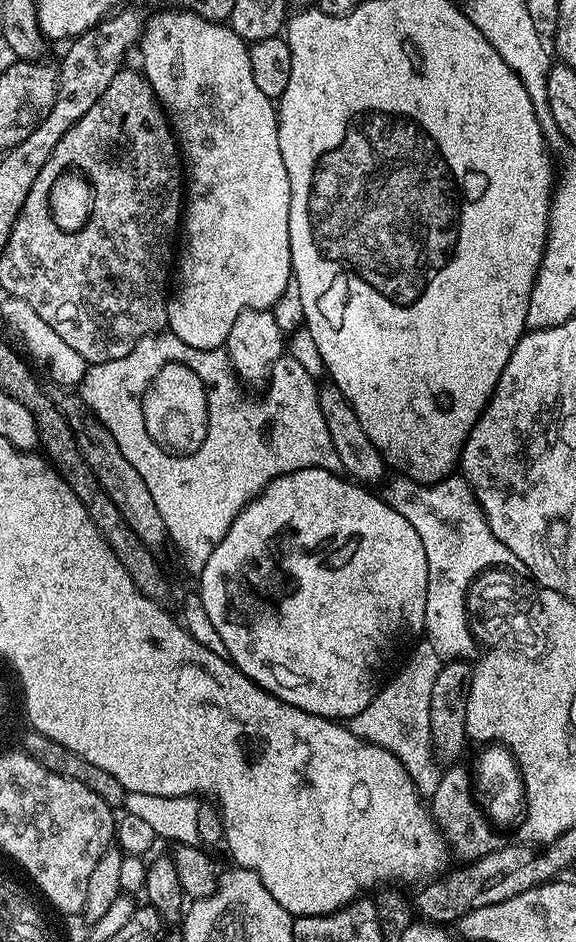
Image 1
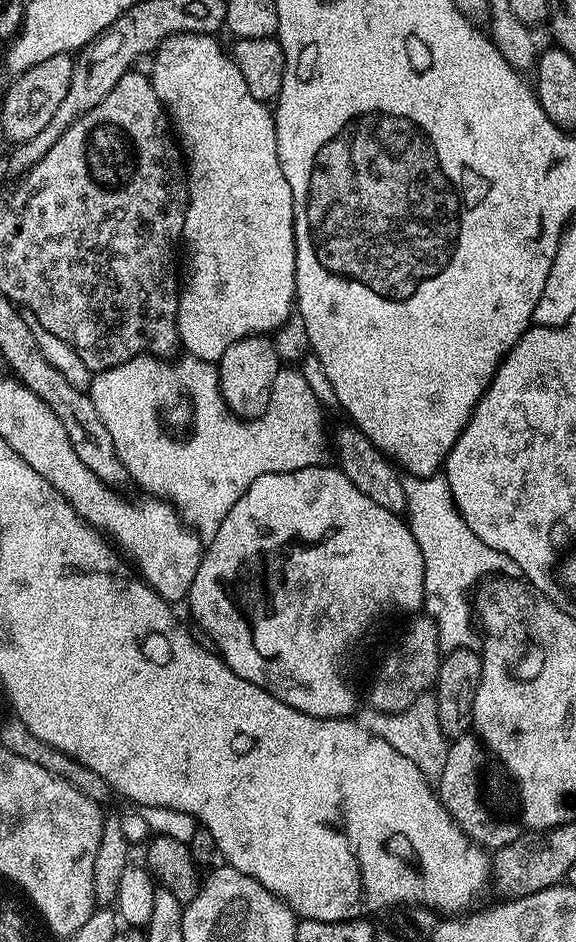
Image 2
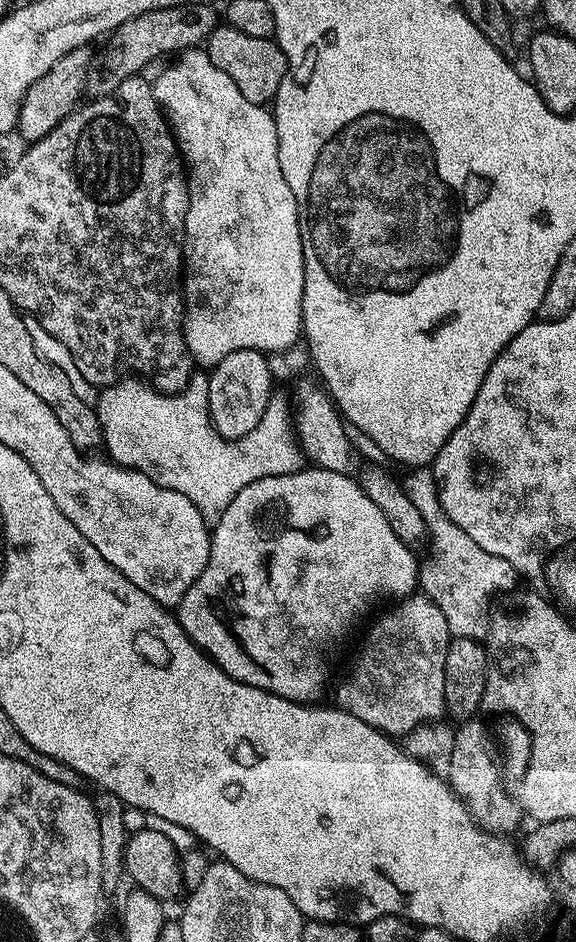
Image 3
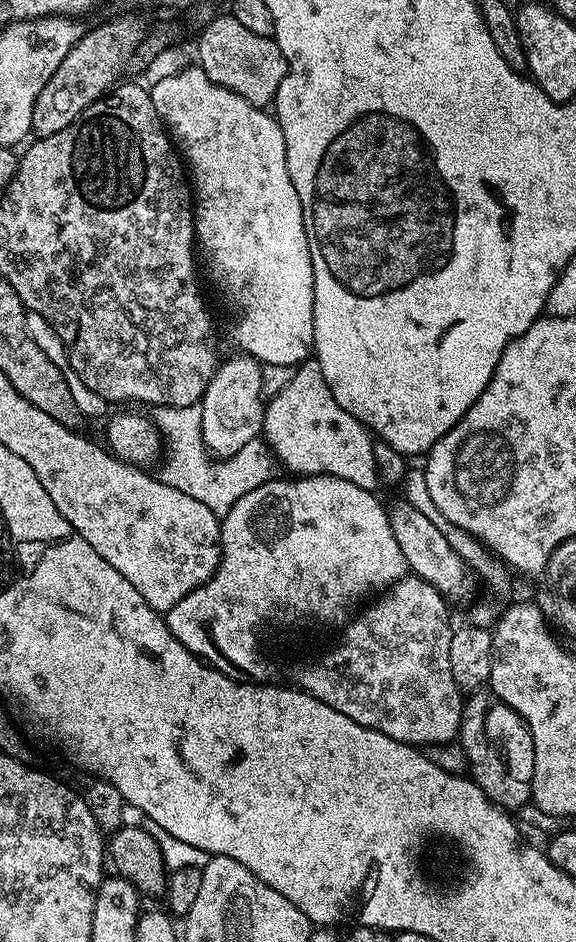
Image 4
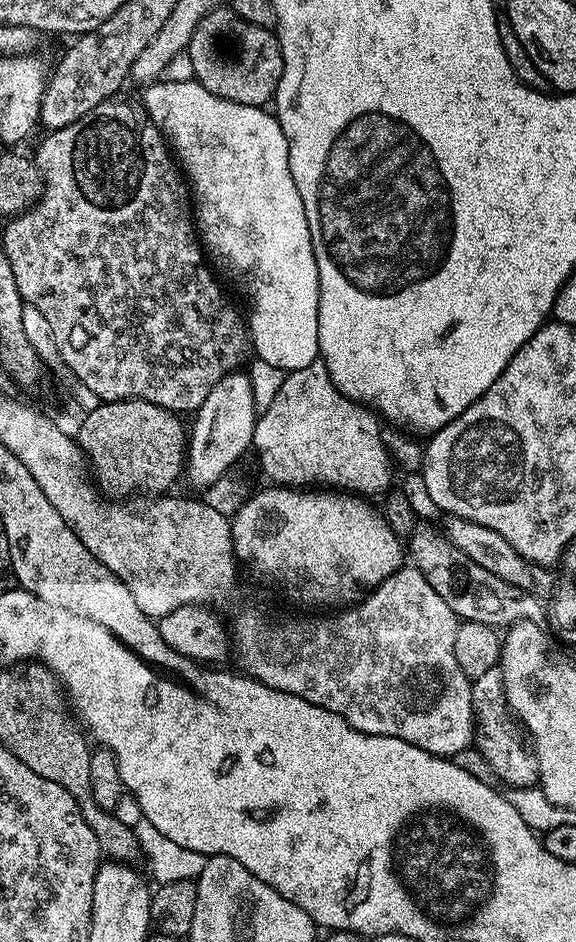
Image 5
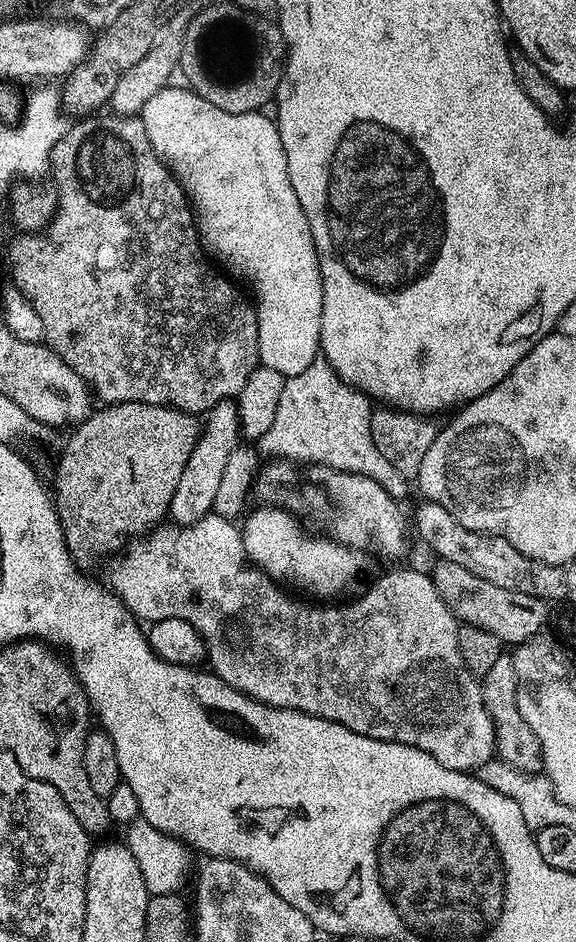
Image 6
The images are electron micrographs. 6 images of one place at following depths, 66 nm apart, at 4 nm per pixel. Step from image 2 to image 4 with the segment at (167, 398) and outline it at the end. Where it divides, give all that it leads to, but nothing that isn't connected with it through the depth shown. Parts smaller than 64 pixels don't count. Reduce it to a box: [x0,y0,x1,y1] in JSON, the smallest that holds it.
[154,404,278,517]

